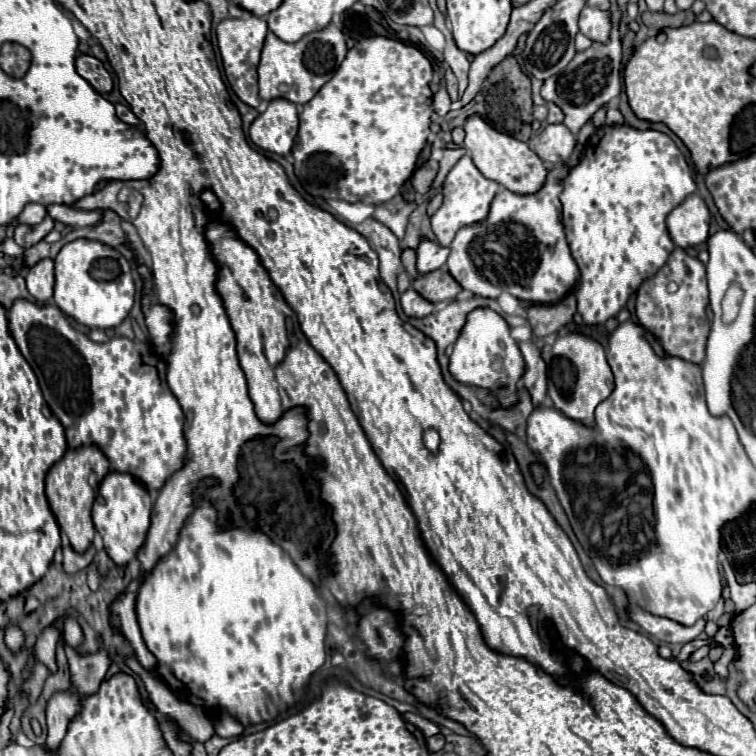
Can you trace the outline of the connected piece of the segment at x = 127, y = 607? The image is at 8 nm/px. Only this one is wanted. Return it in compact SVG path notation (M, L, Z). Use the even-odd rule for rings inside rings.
M134 580L126 594L122 594L114 604L112 604L112 626L120 628L122 634L130 640L132 648L136 650L136 656L140 660L140 664L146 670L154 668L154 656L150 656L150 652L146 652L146 644L142 644L142 634L138 632L138 622L134 616L134 592L138 590L140 580Z

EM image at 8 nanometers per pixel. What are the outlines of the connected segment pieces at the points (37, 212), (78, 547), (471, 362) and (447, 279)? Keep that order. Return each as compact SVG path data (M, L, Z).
M26 204L26 208L18 216L18 222L28 224L28 226L36 226L44 220L44 216L46 216L46 208L42 204Z
M98 446L66 450L62 460L58 460L46 474L46 498L56 516L56 522L62 532L70 538L70 544L76 552L84 552L94 538L94 524L90 508L98 490L100 480L108 474L108 460Z
M474 308L466 316L466 324L462 326L450 356L450 372L462 384L494 390L504 388L516 394L516 382L524 374L524 360L516 340L510 336L510 326L498 312L490 308Z
M446 266L438 268L438 270L432 270L428 274L420 274L418 278L412 280L412 288L430 302L440 302L440 300L446 300L446 298L454 298L462 290L460 284L450 276Z

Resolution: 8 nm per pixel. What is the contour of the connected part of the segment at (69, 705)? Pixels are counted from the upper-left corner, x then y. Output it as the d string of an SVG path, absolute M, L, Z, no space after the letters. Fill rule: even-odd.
M56 692L46 706L46 722L48 722L48 736L46 748L56 750L62 738L66 736L66 728L70 720L78 714L78 704L82 696L74 692Z

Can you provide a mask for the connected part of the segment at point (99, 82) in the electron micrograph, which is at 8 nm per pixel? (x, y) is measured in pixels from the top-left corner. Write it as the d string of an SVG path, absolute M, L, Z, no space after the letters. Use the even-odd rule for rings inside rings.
M80 54L76 58L76 72L102 96L106 96L112 90L112 78L102 66L100 60L94 60L92 56Z

